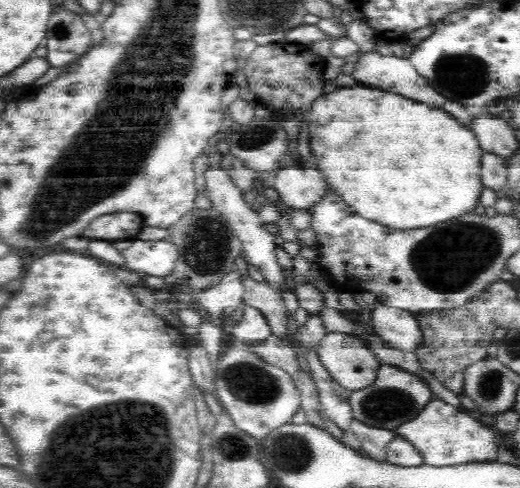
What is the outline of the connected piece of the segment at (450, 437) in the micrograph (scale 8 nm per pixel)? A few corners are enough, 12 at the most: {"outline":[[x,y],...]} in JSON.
{"outline":[[437,397],[394,431],[427,465],[497,462],[493,425]]}

